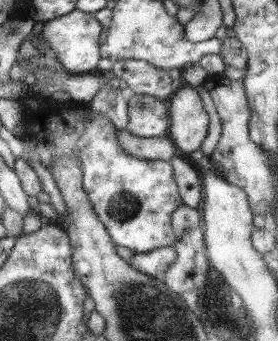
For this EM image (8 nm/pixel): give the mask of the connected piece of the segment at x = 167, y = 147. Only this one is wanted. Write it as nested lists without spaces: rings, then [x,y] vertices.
[[[127,129],[117,130],[117,133],[124,153],[137,159],[171,162],[176,156],[176,145],[167,137],[138,137]]]

